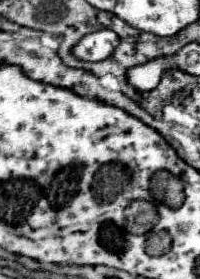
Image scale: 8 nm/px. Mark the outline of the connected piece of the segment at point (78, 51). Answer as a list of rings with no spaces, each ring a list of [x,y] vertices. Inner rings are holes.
[[[99,30],[93,34],[87,34],[81,38],[81,42],[73,48],[73,54],[79,60],[89,60],[89,62],[97,62],[97,60],[105,60],[113,54],[113,50],[119,44],[119,36],[111,30]]]

